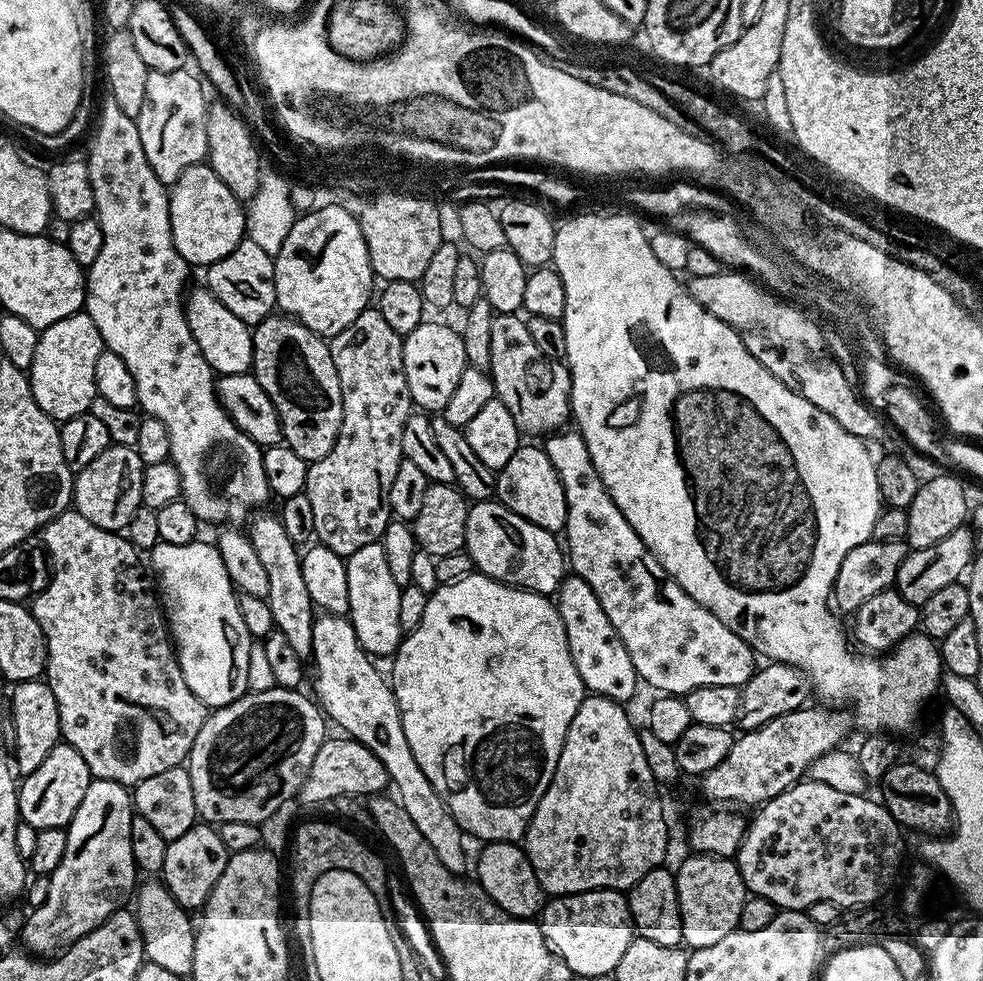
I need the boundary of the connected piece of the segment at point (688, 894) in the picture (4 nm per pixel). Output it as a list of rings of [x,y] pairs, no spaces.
[[[688,854],[681,862],[680,869],[675,869],[674,875],[682,918],[682,938],[689,949],[714,946],[714,942],[722,942],[726,934],[737,931],[746,889],[735,859]]]

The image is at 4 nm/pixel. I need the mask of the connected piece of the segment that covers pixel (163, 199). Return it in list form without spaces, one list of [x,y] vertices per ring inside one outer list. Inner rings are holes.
[[[105,102],[105,104],[101,106],[100,125],[97,126],[96,133],[94,132],[95,128],[91,133],[91,136],[93,135],[92,145],[88,148],[86,159],[88,161],[88,169],[90,170],[90,186],[94,186],[94,202],[96,203],[95,215],[98,217],[100,225],[102,226],[102,250],[98,250],[98,258],[94,258],[94,262],[87,265],[86,268],[84,308],[90,319],[94,322],[94,326],[98,326],[98,334],[102,338],[105,349],[114,354],[118,354],[122,358],[122,362],[126,362],[126,367],[130,369],[130,374],[134,378],[134,386],[136,387],[137,405],[139,405],[147,415],[158,418],[158,422],[162,422],[163,425],[166,426],[166,430],[169,431],[170,459],[182,478],[182,499],[190,506],[190,510],[194,510],[197,521],[204,522],[204,520],[209,520],[212,524],[224,524],[220,526],[240,526],[240,523],[242,523],[244,519],[247,521],[253,513],[260,510],[255,510],[255,508],[262,507],[267,500],[270,500],[270,491],[268,489],[268,483],[266,482],[266,470],[264,469],[264,448],[253,442],[253,440],[228,417],[226,410],[220,405],[220,399],[216,396],[217,377],[214,375],[211,366],[206,362],[206,358],[202,358],[202,354],[198,350],[198,342],[194,342],[194,334],[190,334],[190,326],[186,322],[184,300],[182,299],[186,292],[184,279],[187,278],[188,272],[190,272],[190,265],[182,258],[182,254],[178,254],[178,250],[174,246],[172,227],[170,226],[170,210],[168,209],[169,189],[158,178],[158,174],[154,174],[150,162],[146,162],[146,150],[142,150],[142,138],[138,134],[136,121],[132,120],[126,114],[122,114],[122,110],[118,110],[116,104]]]

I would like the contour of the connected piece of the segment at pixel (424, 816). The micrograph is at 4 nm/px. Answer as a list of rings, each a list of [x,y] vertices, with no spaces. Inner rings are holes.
[[[317,615],[310,663],[310,684],[312,680],[316,687],[315,699],[325,717],[344,731],[341,733],[369,748],[373,757],[381,760],[389,781],[394,786],[396,783],[395,795],[400,808],[410,814],[410,822],[414,822],[422,838],[430,842],[434,854],[438,854],[438,862],[442,862],[446,870],[463,873],[463,868],[470,864],[470,860],[464,857],[465,833],[430,778],[422,774],[422,766],[418,766],[418,758],[414,758],[414,750],[410,750],[410,742],[406,742],[402,730],[396,695],[389,681],[381,678],[375,670],[373,657],[358,642],[358,634],[347,615]]]

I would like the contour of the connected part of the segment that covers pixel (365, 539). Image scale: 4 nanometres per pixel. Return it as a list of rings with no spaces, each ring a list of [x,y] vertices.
[[[369,306],[364,309],[346,330],[342,330],[337,336],[331,337],[330,347],[334,358],[334,370],[338,370],[338,382],[342,386],[342,426],[338,438],[334,442],[334,450],[326,454],[326,458],[314,460],[309,463],[308,473],[306,474],[306,486],[304,493],[306,498],[310,498],[310,510],[314,513],[314,536],[321,545],[328,547],[334,554],[347,558],[354,554],[354,550],[362,550],[362,546],[370,546],[377,543],[381,534],[386,530],[388,521],[393,519],[392,507],[390,506],[390,485],[394,482],[394,474],[398,474],[398,466],[403,462],[404,451],[402,450],[402,426],[406,426],[406,418],[411,416],[414,411],[412,395],[406,382],[406,370],[404,369],[404,342],[402,337],[395,332],[382,318],[379,307]]]

